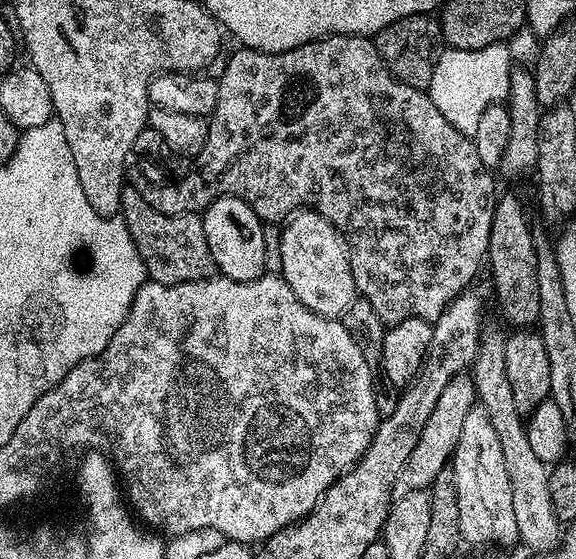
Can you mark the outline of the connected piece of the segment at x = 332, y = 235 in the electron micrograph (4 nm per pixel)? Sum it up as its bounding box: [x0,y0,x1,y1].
[280,208,357,319]

